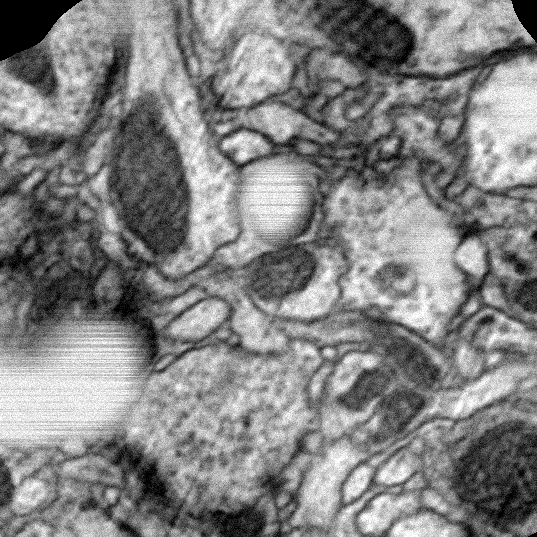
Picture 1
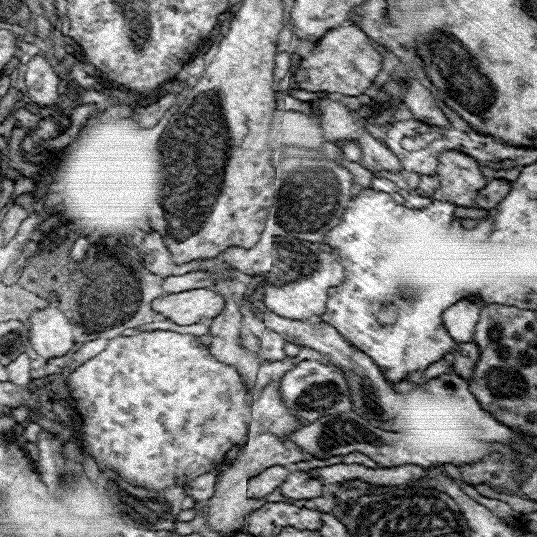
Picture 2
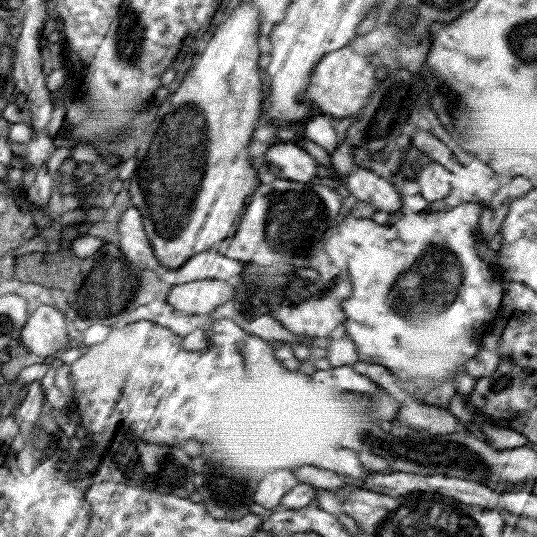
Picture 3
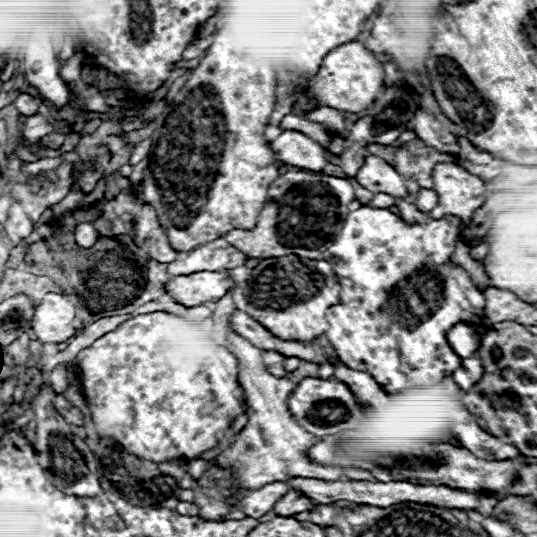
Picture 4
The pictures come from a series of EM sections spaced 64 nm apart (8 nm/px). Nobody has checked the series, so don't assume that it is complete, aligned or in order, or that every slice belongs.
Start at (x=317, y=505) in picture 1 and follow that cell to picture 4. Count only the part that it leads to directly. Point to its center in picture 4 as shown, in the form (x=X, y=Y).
(x=274, y=447)

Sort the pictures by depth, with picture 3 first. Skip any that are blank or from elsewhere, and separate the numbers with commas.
3, 4, 2, 1

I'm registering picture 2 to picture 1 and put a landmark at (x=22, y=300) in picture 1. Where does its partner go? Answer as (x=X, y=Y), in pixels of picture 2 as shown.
(x=30, y=216)

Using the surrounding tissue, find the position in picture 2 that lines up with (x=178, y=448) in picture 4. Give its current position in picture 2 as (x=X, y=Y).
(x=178, y=466)

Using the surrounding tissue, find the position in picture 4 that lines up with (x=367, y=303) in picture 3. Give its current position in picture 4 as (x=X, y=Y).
(x=355, y=312)

